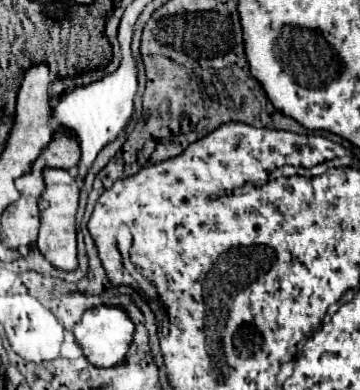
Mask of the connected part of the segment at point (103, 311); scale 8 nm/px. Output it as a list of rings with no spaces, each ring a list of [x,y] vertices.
[[[100,305],[100,307],[92,307],[92,309],[84,311],[82,319],[74,325],[72,333],[76,337],[76,343],[82,349],[84,357],[94,367],[112,367],[112,365],[120,365],[124,361],[124,355],[128,351],[128,343],[132,341],[134,325],[122,309]]]

